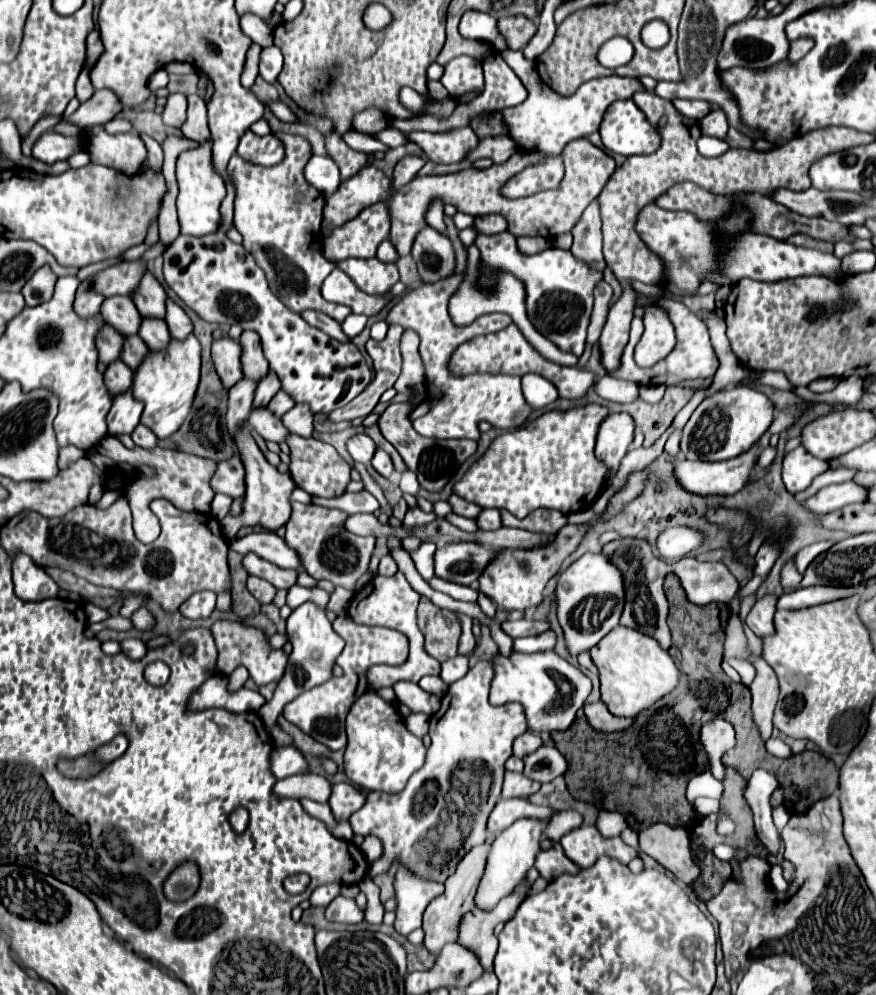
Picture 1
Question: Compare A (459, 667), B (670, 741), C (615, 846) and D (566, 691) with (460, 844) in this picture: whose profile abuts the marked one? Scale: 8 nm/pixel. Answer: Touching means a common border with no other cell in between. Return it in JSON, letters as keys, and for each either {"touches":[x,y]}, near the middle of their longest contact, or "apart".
{"A":{"touches":[460,678]},"B":"apart","C":"apart","D":{"touches":[505,703]}}

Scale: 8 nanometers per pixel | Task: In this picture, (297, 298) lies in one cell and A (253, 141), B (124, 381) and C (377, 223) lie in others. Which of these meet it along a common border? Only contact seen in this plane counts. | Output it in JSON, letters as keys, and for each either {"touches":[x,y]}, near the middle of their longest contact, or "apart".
{"A":{"touches":[263,165]},"B":"apart","C":{"touches":[324,256]}}

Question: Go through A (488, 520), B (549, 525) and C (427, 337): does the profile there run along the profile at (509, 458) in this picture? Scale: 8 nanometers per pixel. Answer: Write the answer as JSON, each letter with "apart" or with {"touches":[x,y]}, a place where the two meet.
{"A":{"touches":[491,508]},"B":{"touches":[533,511]},"C":{"touches":[515,427]}}

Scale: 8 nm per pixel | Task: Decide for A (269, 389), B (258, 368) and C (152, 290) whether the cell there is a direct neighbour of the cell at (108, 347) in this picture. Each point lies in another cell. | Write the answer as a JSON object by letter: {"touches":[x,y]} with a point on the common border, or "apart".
{"A":"apart","B":"apart","C":"apart"}

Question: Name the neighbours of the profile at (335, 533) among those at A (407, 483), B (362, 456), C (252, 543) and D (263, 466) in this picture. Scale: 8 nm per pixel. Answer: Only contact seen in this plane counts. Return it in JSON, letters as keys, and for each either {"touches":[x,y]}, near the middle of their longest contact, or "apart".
{"A":"apart","B":"apart","C":{"touches":[295,550]},"D":{"touches":[290,514]}}

